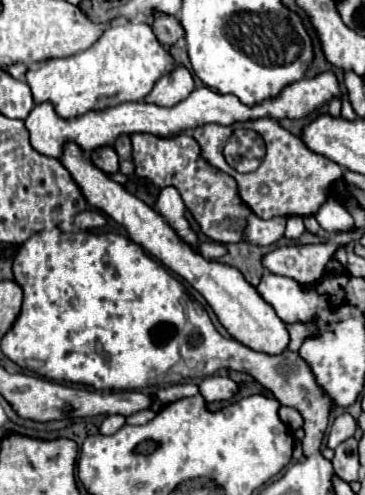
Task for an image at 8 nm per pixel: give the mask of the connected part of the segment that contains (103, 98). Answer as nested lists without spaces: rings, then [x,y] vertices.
[[[128,21],[124,25],[108,25],[100,39],[86,51],[64,59],[48,59],[40,69],[30,69],[26,73],[26,83],[36,103],[48,101],[60,117],[74,119],[90,109],[106,109],[124,101],[142,101],[152,91],[154,83],[174,67],[174,57],[162,47],[150,23]]]

